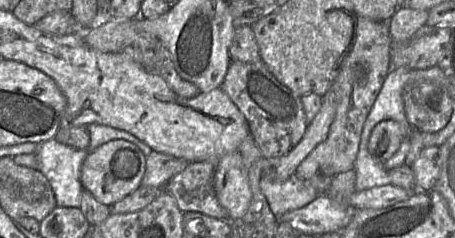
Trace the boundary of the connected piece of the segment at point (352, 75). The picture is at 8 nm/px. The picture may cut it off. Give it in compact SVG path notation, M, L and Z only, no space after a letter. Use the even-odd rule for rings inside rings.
M357 16L353 44L338 72L338 105L327 137L299 164L294 176L309 180L314 176L335 175L354 168L365 120L391 70L391 38L388 21Z

